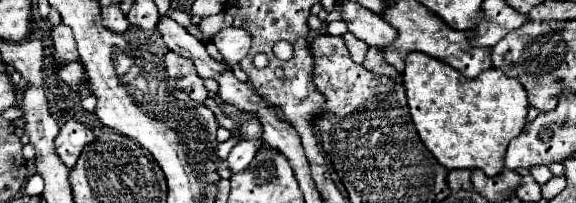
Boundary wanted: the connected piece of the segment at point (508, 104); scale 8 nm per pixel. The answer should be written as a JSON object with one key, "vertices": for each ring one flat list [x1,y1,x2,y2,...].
{"vertices":[[410,52,406,56,404,86,420,140,442,166,448,170,480,168,489,177,502,172,508,142,522,132,528,112,526,90,516,78,490,68,468,80,436,58]]}

